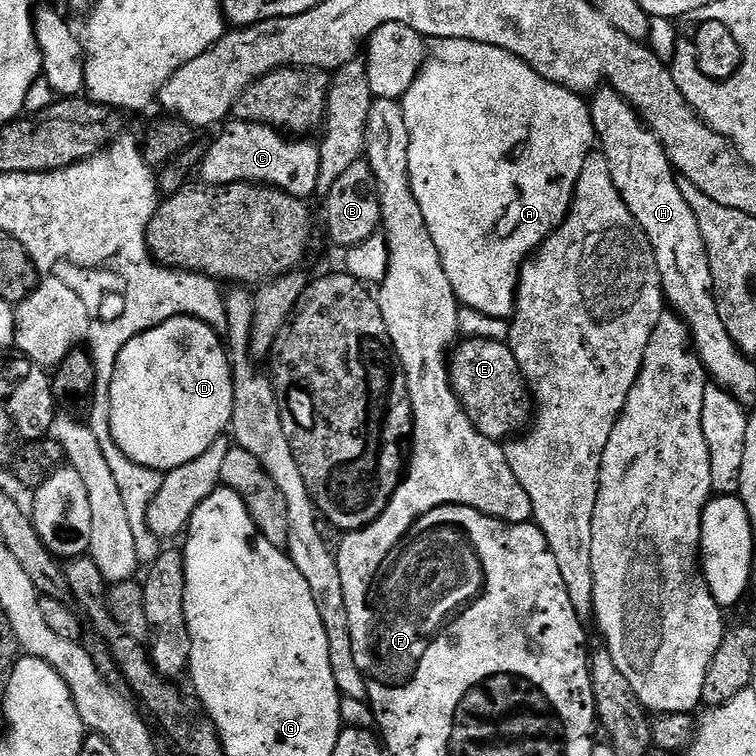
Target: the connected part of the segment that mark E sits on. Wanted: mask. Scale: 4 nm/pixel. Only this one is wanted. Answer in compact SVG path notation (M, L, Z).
M461 339L451 349L448 376L452 379L452 388L464 407L464 413L478 434L504 442L529 427L530 408L528 412L524 405L524 399L527 401L530 396L528 385L520 373L518 358L514 358L511 347L505 341Z

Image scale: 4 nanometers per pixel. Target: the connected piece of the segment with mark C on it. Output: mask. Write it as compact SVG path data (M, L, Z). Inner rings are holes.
M233 119L224 130L209 146L208 153L203 153L198 168L199 179L203 183L268 184L272 188L281 188L291 196L312 198L317 195L319 143L311 144L308 138L289 138L283 131L271 128L269 124L250 124L237 119Z

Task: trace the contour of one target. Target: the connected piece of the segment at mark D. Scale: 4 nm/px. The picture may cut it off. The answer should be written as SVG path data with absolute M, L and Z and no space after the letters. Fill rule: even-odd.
M175 316L126 342L118 354L118 362L114 366L114 378L110 382L110 426L114 442L118 442L118 450L130 458L132 466L136 468L149 468L152 472L163 474L173 472L178 466L186 466L186 462L194 462L201 454L206 454L210 446L219 436L225 435L232 427L234 414L234 378L232 377L232 364L228 361L228 350L221 333L216 332L206 322L193 316Z

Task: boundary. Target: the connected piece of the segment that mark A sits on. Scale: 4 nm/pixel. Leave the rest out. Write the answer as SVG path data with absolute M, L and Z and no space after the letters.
M446 38L431 41L430 51L424 65L420 67L418 78L414 78L414 86L410 86L402 103L406 114L406 130L410 134L408 151L410 186L418 206L422 206L422 218L426 218L430 238L434 238L434 246L438 246L446 278L450 278L450 286L454 286L454 294L463 307L478 310L478 314L486 314L490 318L511 321L516 310L516 288L520 285L520 267L544 243L544 239L563 224L572 206L572 196L576 193L578 174L582 174L582 162L586 162L586 158L597 147L598 141L589 101L579 92L572 92L569 88L563 88L542 78L542 74L538 74L526 62L522 62L522 58L498 46Z

